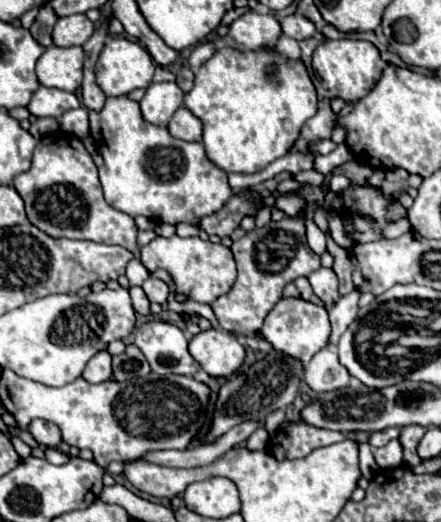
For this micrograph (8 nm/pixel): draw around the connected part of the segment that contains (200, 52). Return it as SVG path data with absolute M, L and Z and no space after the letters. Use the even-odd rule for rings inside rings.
M207 41L204 44L199 44L193 50L191 55L187 59L187 65L196 71L201 64L212 57L216 50L216 45L212 41Z

